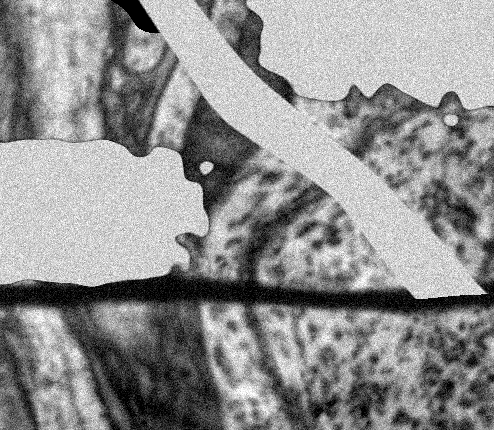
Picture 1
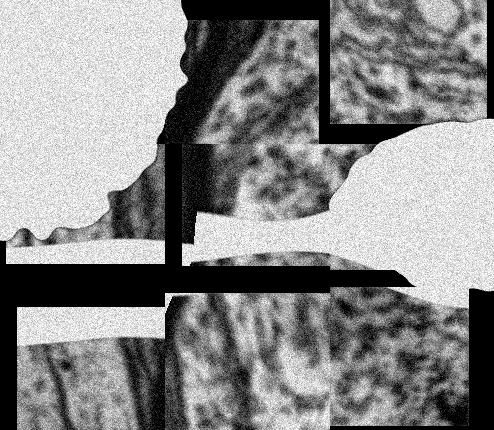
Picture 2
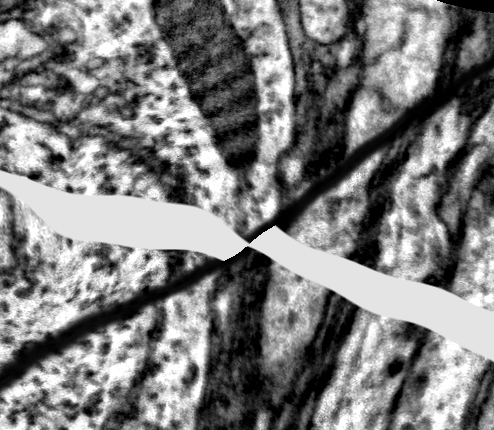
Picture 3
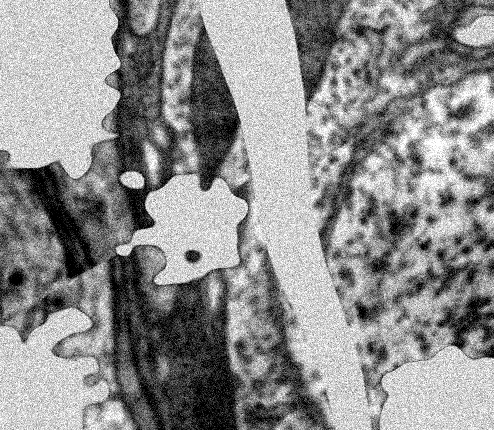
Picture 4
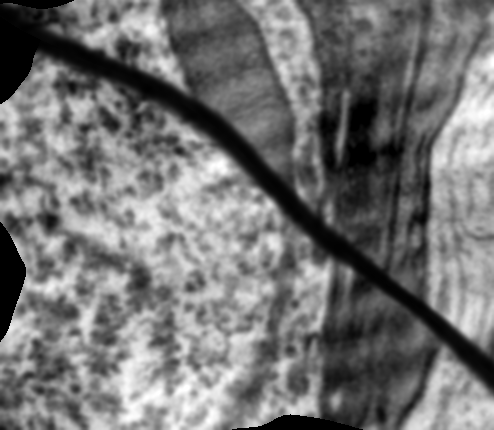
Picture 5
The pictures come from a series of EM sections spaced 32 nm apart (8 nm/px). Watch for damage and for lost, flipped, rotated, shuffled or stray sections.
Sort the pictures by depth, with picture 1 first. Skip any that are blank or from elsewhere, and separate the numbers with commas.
1, 3, 4, 2, 5

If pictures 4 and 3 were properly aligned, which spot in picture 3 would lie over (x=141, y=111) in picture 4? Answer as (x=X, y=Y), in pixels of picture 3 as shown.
(x=317, y=144)

